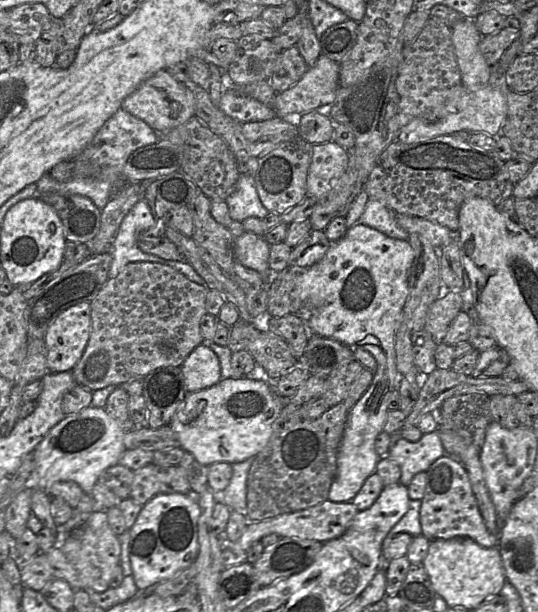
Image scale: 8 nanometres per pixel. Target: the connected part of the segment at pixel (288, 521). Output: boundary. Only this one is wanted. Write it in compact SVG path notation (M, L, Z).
M326 499L322 503L306 509L281 514L263 521L249 522L242 536L237 541L230 542L226 540L222 542L221 558L223 570L245 562L251 546L269 534L278 534L280 537L311 539L322 543L339 538L345 533L350 522L358 512L359 510L352 502L332 502Z

